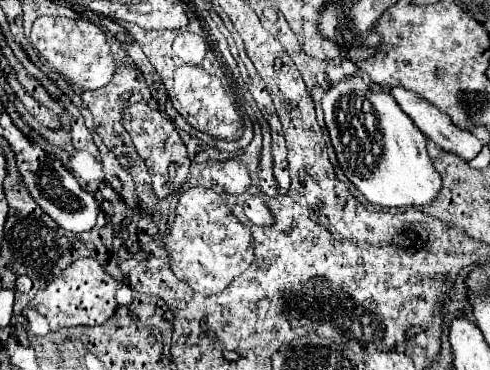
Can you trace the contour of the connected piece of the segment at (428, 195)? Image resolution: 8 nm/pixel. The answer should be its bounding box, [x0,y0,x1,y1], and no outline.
[321,75,441,209]

